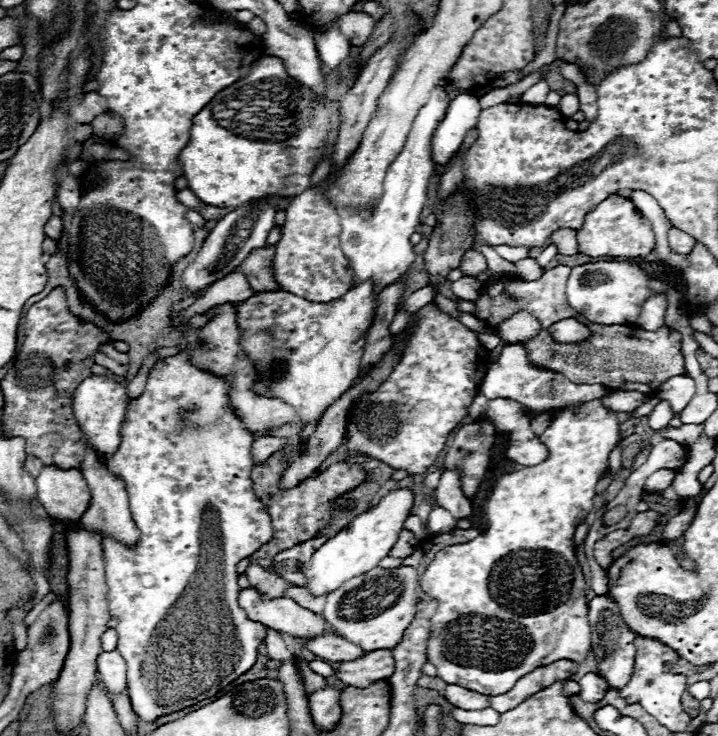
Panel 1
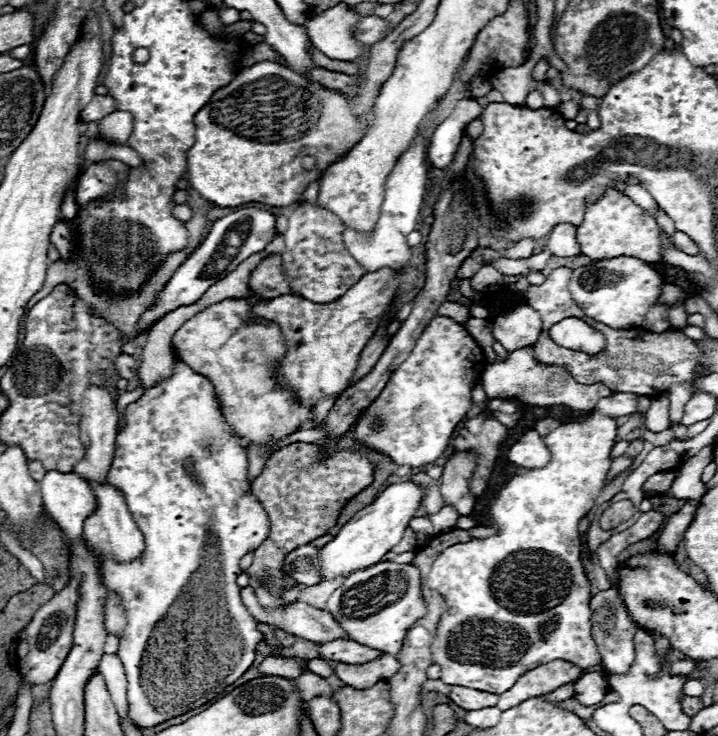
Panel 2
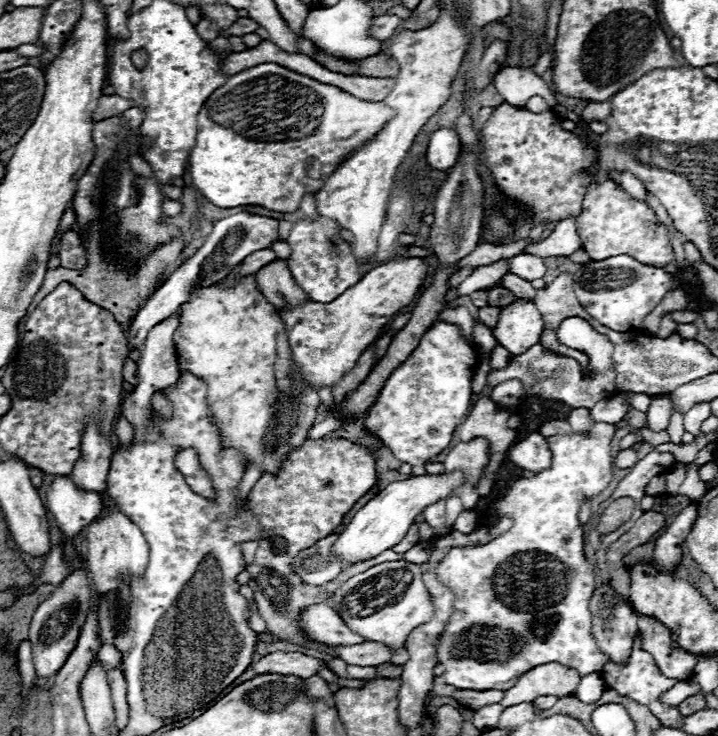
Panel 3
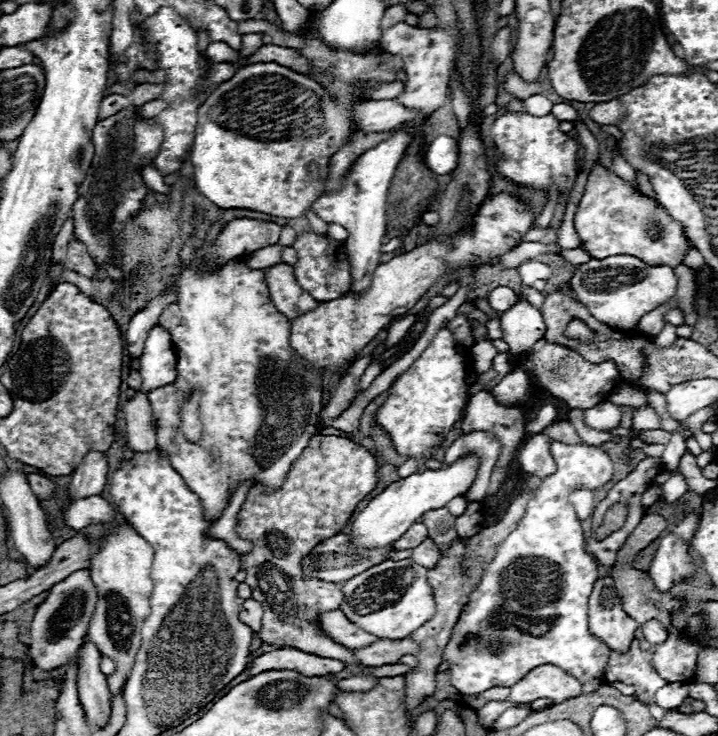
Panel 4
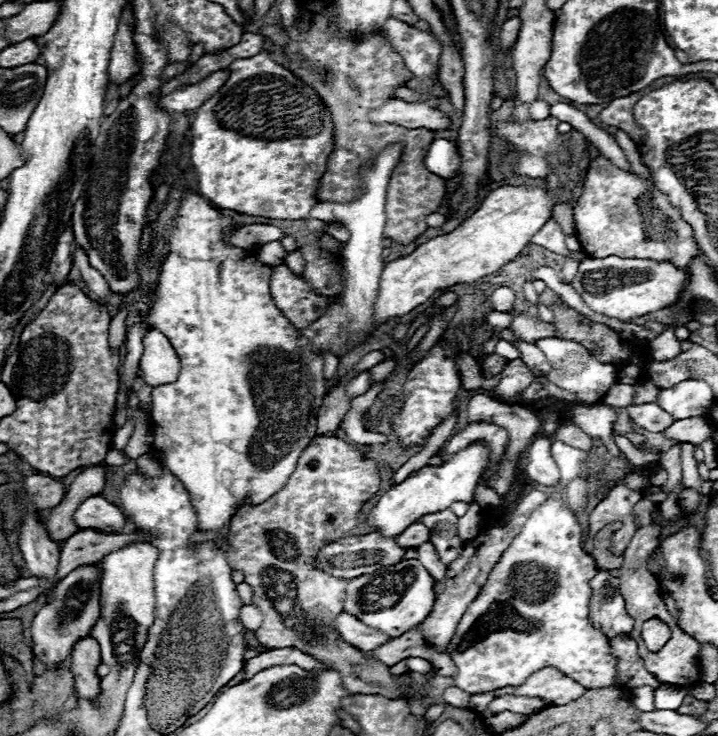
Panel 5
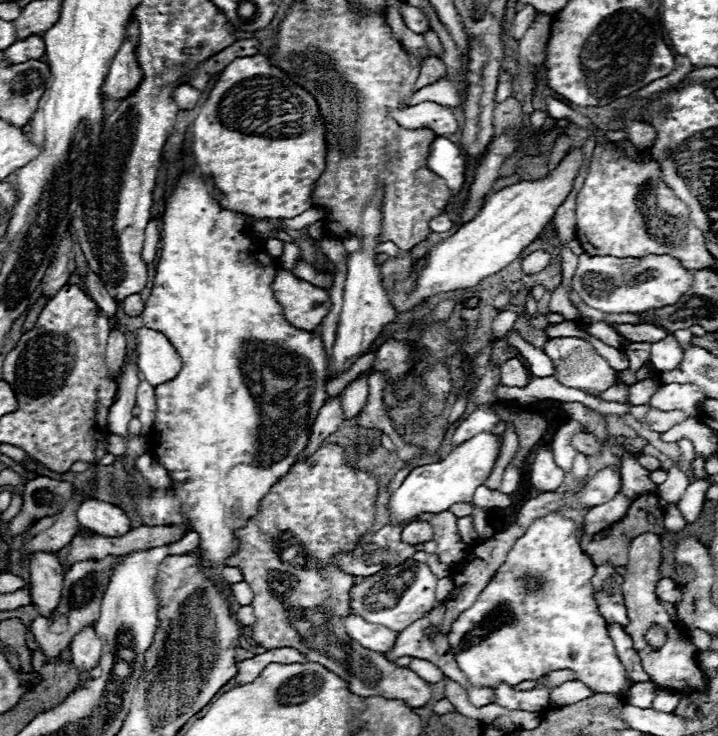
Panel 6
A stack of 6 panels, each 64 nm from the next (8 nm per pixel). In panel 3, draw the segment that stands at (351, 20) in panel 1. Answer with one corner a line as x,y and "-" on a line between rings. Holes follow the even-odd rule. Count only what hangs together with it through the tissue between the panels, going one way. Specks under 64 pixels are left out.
388,14
376,16
376,18
372,20
370,36
376,38
376,40
380,40
380,42
384,42
384,40
396,30
398,24
400,24
400,18
398,18
398,16
388,16

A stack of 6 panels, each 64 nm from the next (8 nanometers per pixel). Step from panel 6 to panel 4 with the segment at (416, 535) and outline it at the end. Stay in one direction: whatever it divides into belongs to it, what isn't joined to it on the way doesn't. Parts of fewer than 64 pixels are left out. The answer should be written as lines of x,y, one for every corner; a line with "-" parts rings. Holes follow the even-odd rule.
416,522
414,526
410,526
410,530
398,542
394,542
394,550
410,550
410,548
416,548
426,538
428,538
426,526
420,524
420,522

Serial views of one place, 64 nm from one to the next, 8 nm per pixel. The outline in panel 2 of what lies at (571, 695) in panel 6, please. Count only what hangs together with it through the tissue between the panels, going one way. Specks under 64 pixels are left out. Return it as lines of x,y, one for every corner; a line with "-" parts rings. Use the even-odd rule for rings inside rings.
554,660
554,662
542,664
534,670
528,670
526,674
522,674
522,678
518,678
518,682
506,694
500,694
496,706
504,712
508,708
518,706
520,702
524,702
528,698
548,694
548,692
560,688
562,684
576,682
578,678
580,678
580,668
570,662

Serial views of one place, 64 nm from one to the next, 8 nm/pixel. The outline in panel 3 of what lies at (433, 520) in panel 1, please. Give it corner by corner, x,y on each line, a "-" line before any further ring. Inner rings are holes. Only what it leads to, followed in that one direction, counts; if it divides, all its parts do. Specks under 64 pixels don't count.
448,498
446,500
446,526
452,526
454,520
462,514
462,504
458,498

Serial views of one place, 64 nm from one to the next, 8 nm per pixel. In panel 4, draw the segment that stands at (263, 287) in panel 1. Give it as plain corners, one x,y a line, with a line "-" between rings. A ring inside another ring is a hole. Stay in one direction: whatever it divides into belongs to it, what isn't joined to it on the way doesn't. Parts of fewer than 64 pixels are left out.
284,262
266,268
264,282
268,286
270,300
286,318
294,318
298,314
304,314
306,310
312,310
320,304
318,300
314,300
308,292
304,292
298,286
292,266
288,266

